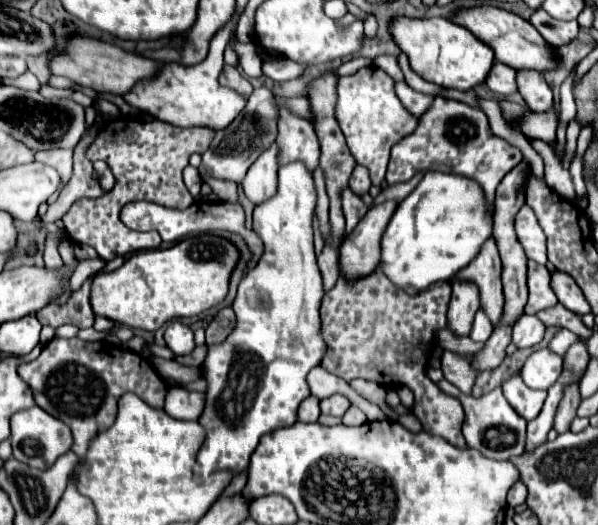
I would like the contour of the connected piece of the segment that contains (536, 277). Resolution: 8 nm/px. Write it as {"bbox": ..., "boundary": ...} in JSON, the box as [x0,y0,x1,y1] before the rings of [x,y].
{"bbox":[526,260,558,314],"boundary":[[[528,260],[528,302],[526,314],[536,314],[548,306],[554,306],[558,300],[550,290],[550,272],[546,266]]]}

